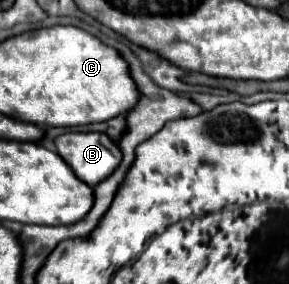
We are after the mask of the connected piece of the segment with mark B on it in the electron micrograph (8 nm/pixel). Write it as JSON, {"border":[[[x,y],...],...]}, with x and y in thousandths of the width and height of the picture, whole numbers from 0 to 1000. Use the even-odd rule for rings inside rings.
{"border":[[[225,468],[190,489],[197,539],[301,651],[370,630],[426,567],[412,511],[363,468]]]}

